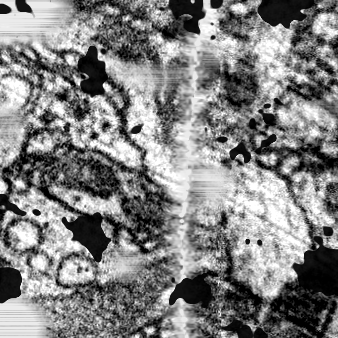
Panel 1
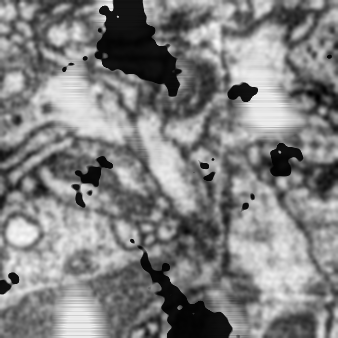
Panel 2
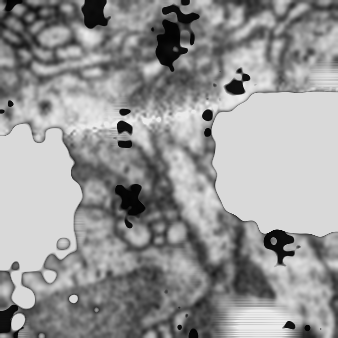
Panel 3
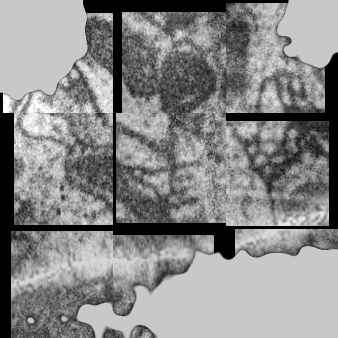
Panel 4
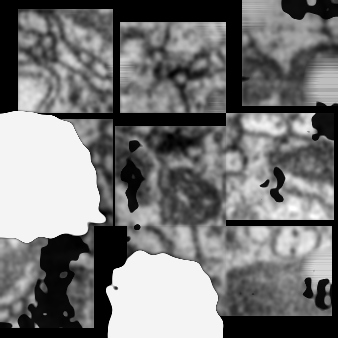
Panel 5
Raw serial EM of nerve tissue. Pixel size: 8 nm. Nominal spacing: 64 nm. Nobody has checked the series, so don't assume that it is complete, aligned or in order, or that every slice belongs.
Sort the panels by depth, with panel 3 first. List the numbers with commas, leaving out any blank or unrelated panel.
3, 2, 1, 5, 4

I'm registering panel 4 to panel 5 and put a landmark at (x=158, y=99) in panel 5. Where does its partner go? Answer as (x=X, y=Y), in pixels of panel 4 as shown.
(x=245, y=200)

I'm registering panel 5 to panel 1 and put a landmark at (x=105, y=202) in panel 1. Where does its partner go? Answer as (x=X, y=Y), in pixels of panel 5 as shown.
(x=326, y=188)

